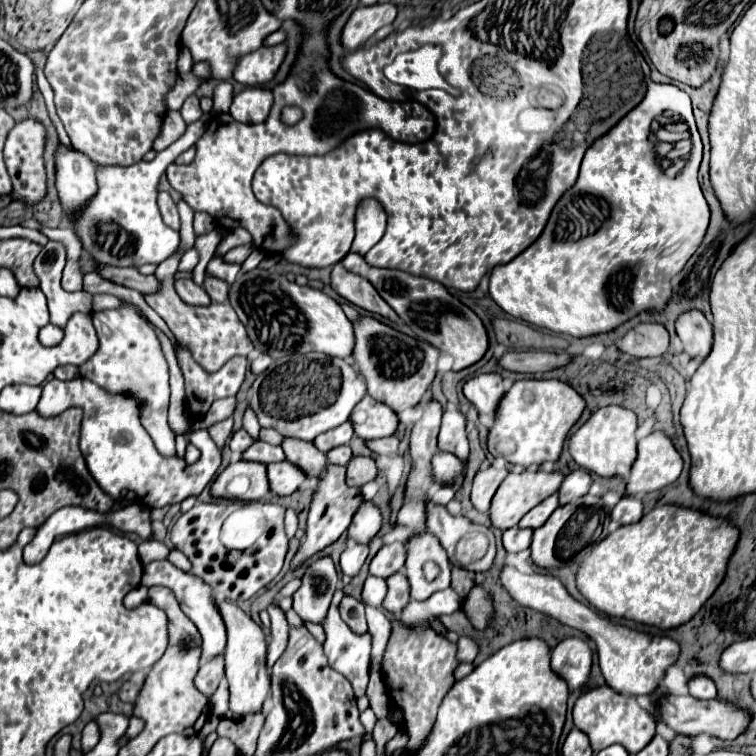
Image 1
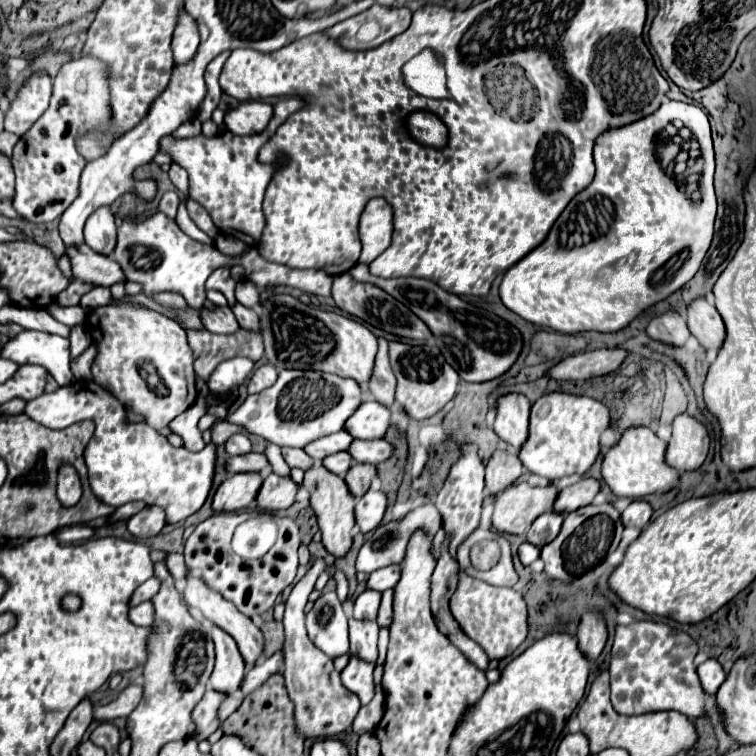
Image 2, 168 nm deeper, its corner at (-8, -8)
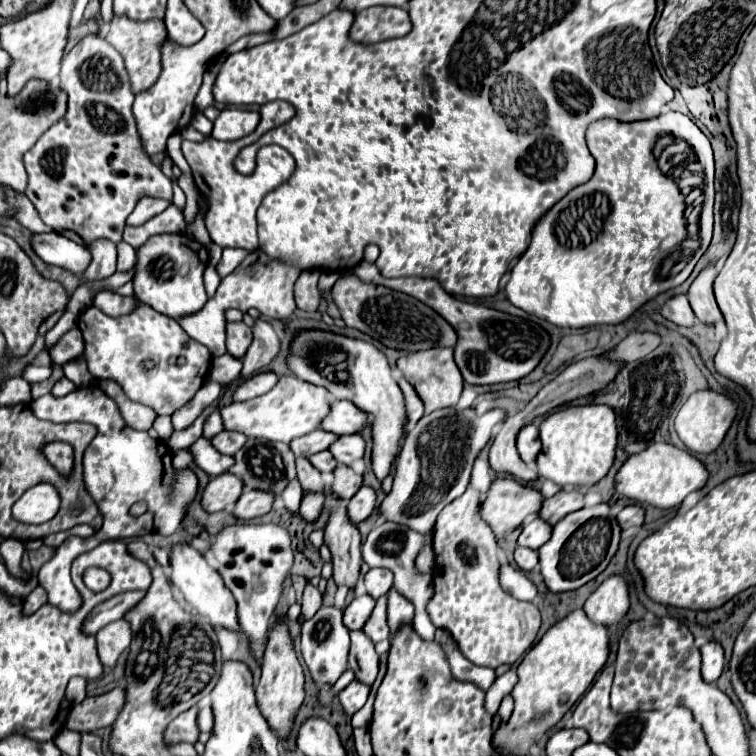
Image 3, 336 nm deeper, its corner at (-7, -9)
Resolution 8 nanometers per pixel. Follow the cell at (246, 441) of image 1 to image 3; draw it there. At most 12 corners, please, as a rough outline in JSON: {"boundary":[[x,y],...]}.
{"boundary":[[223,430],[211,440],[219,452],[233,456],[247,436]]}

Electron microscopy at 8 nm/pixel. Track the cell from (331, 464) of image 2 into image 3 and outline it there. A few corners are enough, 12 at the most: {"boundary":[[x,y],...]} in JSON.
{"boundary":[[327,450],[309,456],[309,462],[323,474],[337,468]]}

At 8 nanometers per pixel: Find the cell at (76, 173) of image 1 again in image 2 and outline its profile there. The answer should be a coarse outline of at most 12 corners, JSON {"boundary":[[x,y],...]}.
{"boundary":[[100,207],[84,225],[84,241],[112,255],[116,225],[110,207]]}

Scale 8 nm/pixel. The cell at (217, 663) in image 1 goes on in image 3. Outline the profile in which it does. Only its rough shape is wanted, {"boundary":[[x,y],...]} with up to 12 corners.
{"boundary":[[193,706],[179,714],[165,732],[167,742],[199,740]]}

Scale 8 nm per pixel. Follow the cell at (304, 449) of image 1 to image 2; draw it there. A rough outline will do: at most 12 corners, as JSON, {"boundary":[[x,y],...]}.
{"boundary":[[324,465],[304,475],[324,549],[352,547],[354,497]]}

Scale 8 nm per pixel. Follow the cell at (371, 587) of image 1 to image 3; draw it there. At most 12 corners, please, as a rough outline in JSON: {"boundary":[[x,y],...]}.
{"boundary":[[357,596],[343,612],[343,624],[359,630],[369,620],[375,600]]}

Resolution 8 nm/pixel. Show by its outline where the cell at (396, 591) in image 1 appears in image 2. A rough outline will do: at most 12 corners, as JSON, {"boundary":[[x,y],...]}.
{"boundary":[[392,589],[382,593],[376,623],[388,627],[392,621]]}

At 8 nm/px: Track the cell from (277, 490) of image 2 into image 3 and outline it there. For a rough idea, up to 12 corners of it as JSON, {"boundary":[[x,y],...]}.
{"boundary":[[271,492],[241,494],[233,508],[239,520],[267,514],[273,508]]}

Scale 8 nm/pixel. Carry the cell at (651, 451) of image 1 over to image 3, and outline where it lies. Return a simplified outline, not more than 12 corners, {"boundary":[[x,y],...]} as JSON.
{"boundary":[[711,390],[691,394],[675,432],[693,454],[721,444],[735,406]]}

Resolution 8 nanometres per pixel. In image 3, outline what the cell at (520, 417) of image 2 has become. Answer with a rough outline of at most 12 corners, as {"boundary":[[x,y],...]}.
{"boundary":[[535,424],[519,430],[517,450],[525,462],[535,462],[541,450]]}

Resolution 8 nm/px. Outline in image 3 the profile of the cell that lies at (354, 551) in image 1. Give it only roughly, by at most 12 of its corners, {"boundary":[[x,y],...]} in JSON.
{"boundary":[[385,522],[361,546],[363,560],[389,568],[395,588],[415,606],[413,626],[433,640],[427,618],[431,574],[417,556],[431,532]]}

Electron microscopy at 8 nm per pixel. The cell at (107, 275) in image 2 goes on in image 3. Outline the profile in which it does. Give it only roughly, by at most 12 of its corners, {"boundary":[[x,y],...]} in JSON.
{"boundary":[[57,232],[35,234],[33,250],[47,262],[83,274],[91,252]]}

